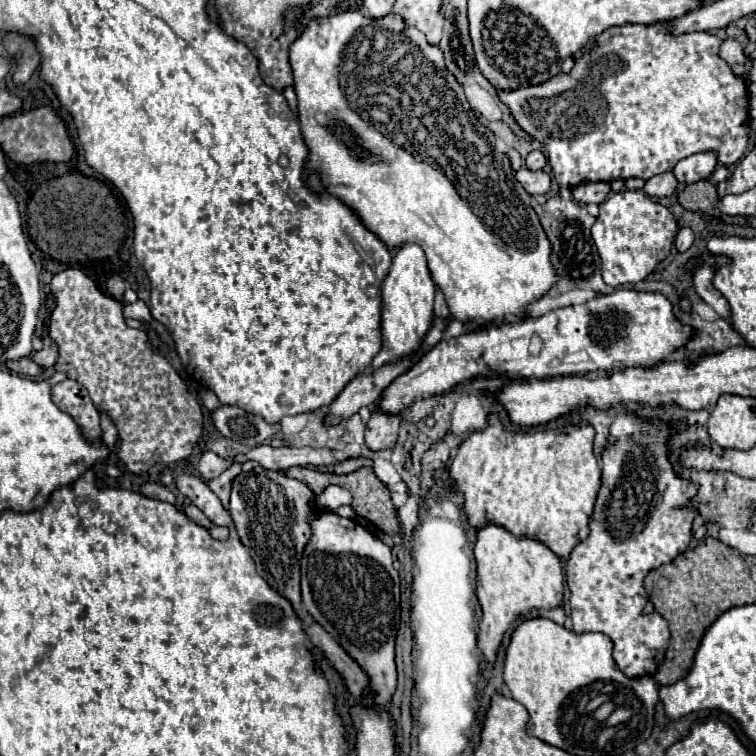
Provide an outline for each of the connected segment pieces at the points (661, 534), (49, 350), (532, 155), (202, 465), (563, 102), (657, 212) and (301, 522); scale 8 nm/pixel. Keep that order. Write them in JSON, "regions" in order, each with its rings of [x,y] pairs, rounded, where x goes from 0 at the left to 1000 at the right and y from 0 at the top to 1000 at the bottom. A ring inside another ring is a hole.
{"regions":[[[[824,545],[816,550],[816,556],[811,558],[808,563],[808,579],[806,579],[806,590],[803,595],[798,598],[798,606],[795,606],[795,616],[798,616],[798,624],[795,624],[795,648],[792,648],[792,656],[790,656],[790,664],[787,664],[787,675],[784,675],[784,683],[782,683],[782,690],[779,690],[779,698],[782,698],[782,706],[776,714],[766,717],[758,730],[755,730],[755,738],[750,741],[750,775],[755,783],[754,802],[755,802],[755,820],[758,820],[758,836],[763,839],[771,839],[771,836],[798,836],[803,839],[811,852],[813,852],[813,860],[811,860],[811,870],[819,881],[819,886],[832,894],[832,897],[845,897],[845,894],[864,894],[869,889],[869,884],[877,878],[877,870],[880,870],[880,860],[885,854],[885,825],[882,820],[869,810],[862,812],[851,812],[851,802],[856,799],[856,783],[851,778],[851,765],[877,749],[877,746],[885,746],[890,743],[898,733],[903,733],[909,725],[911,725],[911,717],[914,717],[914,690],[919,685],[919,677],[917,672],[911,672],[911,664],[914,664],[914,656],[922,653],[922,640],[911,638],[911,635],[903,635],[898,632],[885,608],[882,608],[882,579],[888,574],[888,566],[874,558],[874,556],[853,556],[853,553],[845,553],[835,545]]],[[[60,444],[57,447],[57,460],[52,466],[41,468],[41,474],[57,487],[67,487],[75,479],[75,458],[70,458],[70,450]]],[[[705,198],[705,201],[700,201],[694,217],[697,217],[700,225],[718,225],[721,217],[724,217],[724,209],[718,206],[716,198]]],[[[271,598],[263,608],[263,627],[271,638],[287,632],[298,619],[303,619],[303,606],[290,606],[284,598]]],[[[885,29],[811,34],[811,37],[803,37],[792,48],[790,58],[761,82],[755,98],[737,98],[737,103],[729,103],[726,108],[721,108],[716,114],[697,114],[697,116],[689,116],[689,119],[679,119],[673,124],[660,122],[660,130],[663,130],[663,135],[668,135],[673,140],[676,151],[689,164],[689,169],[702,183],[713,185],[721,193],[724,209],[729,209],[731,235],[739,246],[747,246],[747,249],[758,249],[769,241],[792,241],[792,238],[800,238],[800,241],[827,238],[827,235],[856,238],[866,230],[890,225],[890,220],[901,209],[909,209],[909,206],[922,204],[922,201],[946,201],[951,217],[967,220],[967,217],[978,214],[978,209],[985,204],[985,196],[988,196],[988,188],[991,188],[991,172],[993,172],[993,164],[991,164],[991,124],[988,124],[985,106],[980,101],[970,98],[964,85],[951,77],[951,61],[954,61],[954,50],[948,50],[946,45],[938,45],[938,42],[909,42],[909,45],[893,48],[893,45],[885,42]]],[[[824,251],[806,257],[806,262],[792,270],[792,286],[782,310],[798,347],[798,370],[816,381],[821,376],[853,370],[886,336],[893,315],[893,288],[880,272],[861,267],[848,251]]],[[[337,619],[332,624],[319,624],[306,640],[303,677],[313,706],[329,725],[343,762],[385,796],[393,817],[403,817],[396,780],[396,741],[409,714],[409,680],[414,680],[414,672],[417,653],[409,643],[372,624]]]]}

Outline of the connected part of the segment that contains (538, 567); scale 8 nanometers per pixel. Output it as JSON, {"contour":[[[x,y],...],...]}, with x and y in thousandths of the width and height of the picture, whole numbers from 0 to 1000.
{"contour":[[[644,693],[631,704],[631,794],[639,807],[634,825],[634,857],[647,881],[655,878],[665,839],[681,820],[702,807],[737,804],[745,794],[745,757],[739,738],[716,717],[684,712],[657,693]]]}

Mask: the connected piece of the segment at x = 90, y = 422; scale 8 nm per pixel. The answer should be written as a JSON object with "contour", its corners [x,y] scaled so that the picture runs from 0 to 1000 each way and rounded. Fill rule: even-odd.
{"contour":[[[89,500],[70,511],[67,516],[70,532],[94,548],[99,558],[107,563],[115,582],[131,582],[134,579],[134,563],[131,563],[131,545],[123,537],[118,519],[99,503]]]}

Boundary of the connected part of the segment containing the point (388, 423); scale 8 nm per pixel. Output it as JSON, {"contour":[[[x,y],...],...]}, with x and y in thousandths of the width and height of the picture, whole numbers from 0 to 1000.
{"contour":[[[501,542],[491,545],[491,556],[483,569],[483,587],[488,595],[501,598],[520,593],[525,585],[525,569],[530,561],[530,550],[504,548]]]}

